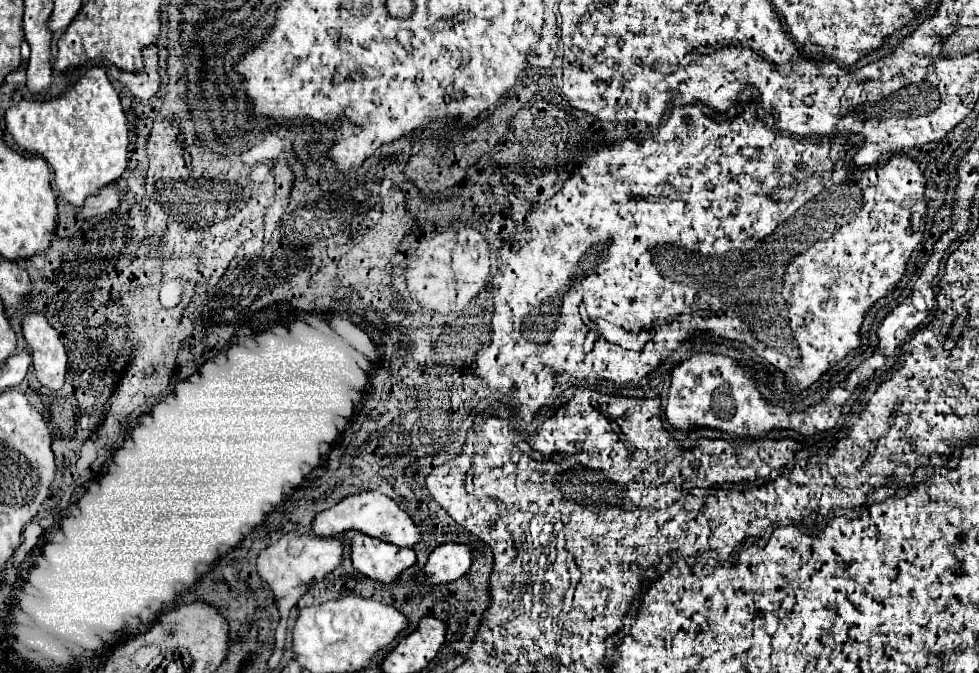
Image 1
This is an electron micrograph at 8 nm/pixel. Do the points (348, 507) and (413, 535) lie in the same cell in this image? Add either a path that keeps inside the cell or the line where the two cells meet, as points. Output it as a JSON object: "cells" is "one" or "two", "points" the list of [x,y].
{"cells":"one","points":[[350,510],[403,523]]}

